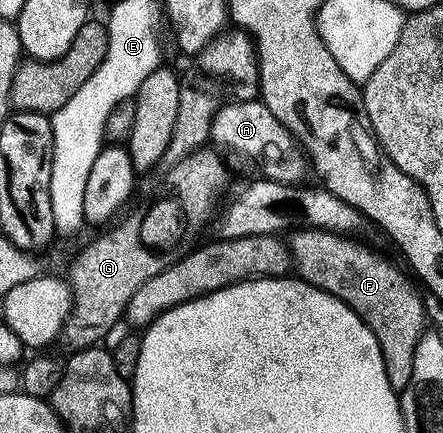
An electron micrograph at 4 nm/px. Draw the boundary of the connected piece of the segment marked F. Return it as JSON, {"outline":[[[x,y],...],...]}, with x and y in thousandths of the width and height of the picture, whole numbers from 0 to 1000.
{"outline":[[[767,540],[758,552],[758,672],[749,681],[799,714],[835,769],[844,769],[853,806],[862,806],[871,880],[880,880],[896,908],[910,908],[926,889],[935,815],[962,762],[953,672],[901,605],[883,607],[871,591],[804,552],[783,540]]]}

